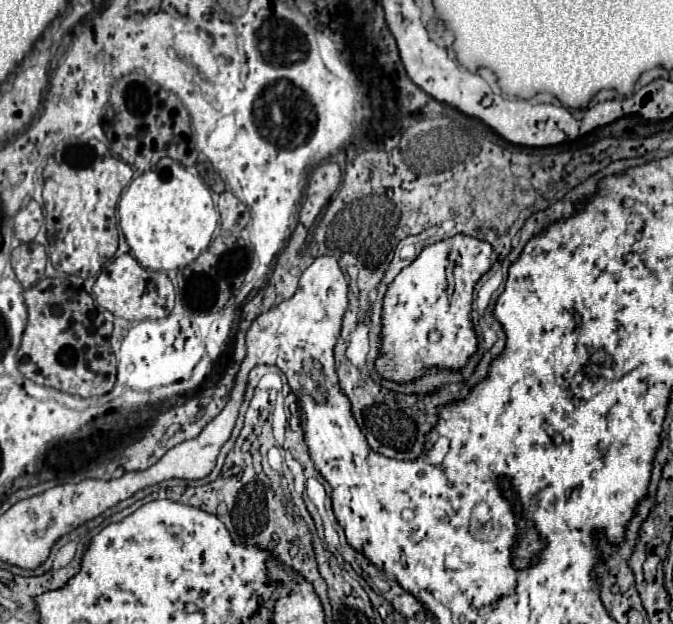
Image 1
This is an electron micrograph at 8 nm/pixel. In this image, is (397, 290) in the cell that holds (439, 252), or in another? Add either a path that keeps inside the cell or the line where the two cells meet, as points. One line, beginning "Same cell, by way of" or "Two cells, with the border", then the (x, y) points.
Same cell, by way of (404, 282)

